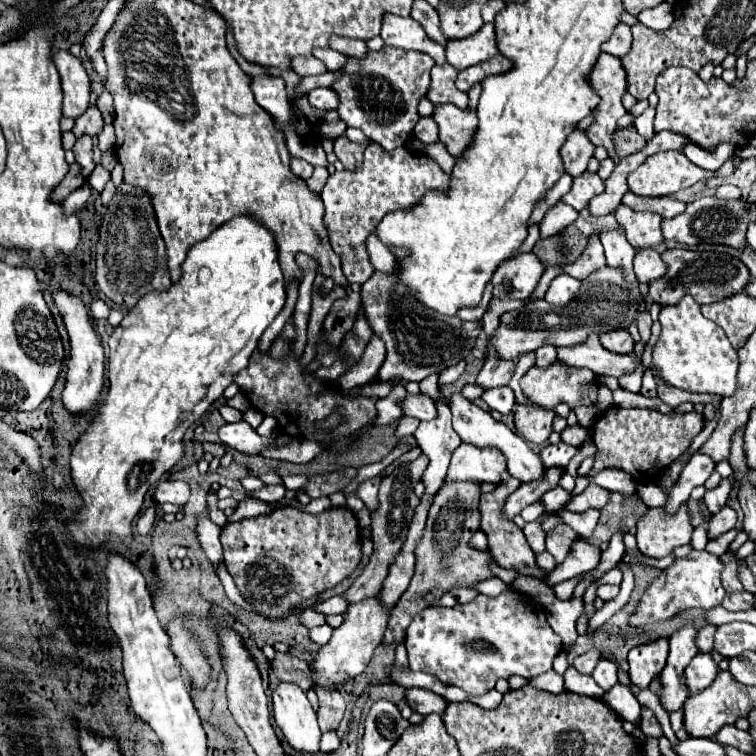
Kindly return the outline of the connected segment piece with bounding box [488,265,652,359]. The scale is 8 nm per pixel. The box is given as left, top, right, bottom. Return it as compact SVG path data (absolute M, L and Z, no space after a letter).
M606 265L606 267L600 267L594 273L590 273L586 279L582 279L576 299L572 299L572 303L568 303L564 307L554 307L554 305L546 303L544 299L540 299L540 301L528 303L526 307L522 307L518 311L504 313L502 319L500 319L500 327L496 329L494 337L488 343L496 349L496 355L500 359L516 359L516 357L520 357L526 351L536 351L544 343L552 343L554 347L572 347L576 343L584 343L584 339L588 339L590 333L598 333L600 335L600 333L606 333L608 327L614 327L614 319L622 319L622 321L628 319L626 325L620 325L620 327L630 327L632 323L636 323L642 341L648 341L650 339L652 319L650 319L648 311L642 311L642 313L638 311L640 301L646 301L646 295L640 291L640 285L638 283L628 283L624 279L624 271L620 267L608 267Z

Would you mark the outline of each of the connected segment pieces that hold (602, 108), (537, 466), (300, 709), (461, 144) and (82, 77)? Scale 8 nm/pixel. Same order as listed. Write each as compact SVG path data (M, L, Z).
M600 53L600 61L596 61L596 67L592 67L590 83L594 91L600 97L600 103L596 105L596 111L592 111L594 121L586 129L588 139L592 139L594 145L602 145L608 151L608 157L618 163L620 157L614 151L614 127L616 121L626 113L622 107L622 93L626 93L626 71L622 69L622 63L618 57L612 57L608 53Z
M460 393L452 395L452 403L450 403L450 409L452 409L452 427L454 431L462 437L464 443L472 443L472 445L478 445L478 447L498 447L504 455L506 455L506 461L508 461L508 473L516 479L522 479L522 483L530 483L530 481L540 481L544 477L544 463L540 459L538 453L534 453L526 441L522 437L518 437L514 431L510 431L504 423L492 419L492 415L480 407L476 407L474 403L470 403L466 397L462 397Z
M280 683L272 699L276 725L282 729L288 745L304 755L318 753L322 733L306 693L292 683Z
M440 105L434 109L432 119L440 127L440 141L446 145L448 153L460 157L476 133L476 111L460 111L454 105Z
M58 51L54 55L54 65L62 79L64 89L64 117L78 119L88 109L90 99L90 79L82 63L70 51Z

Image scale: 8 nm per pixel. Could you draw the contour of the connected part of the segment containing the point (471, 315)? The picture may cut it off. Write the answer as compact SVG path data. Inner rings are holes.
M484 291L482 301L476 307L464 307L464 311L460 311L458 317L462 321L480 321L482 315L484 315L484 311L488 309L488 303L490 303L490 295L488 295L488 291Z

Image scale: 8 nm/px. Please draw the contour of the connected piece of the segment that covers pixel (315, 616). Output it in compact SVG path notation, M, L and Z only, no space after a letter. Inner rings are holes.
M307 608L300 616L300 622L307 628L320 626L326 623L326 616L321 613L316 613L312 608Z

